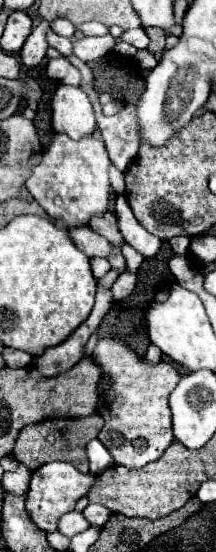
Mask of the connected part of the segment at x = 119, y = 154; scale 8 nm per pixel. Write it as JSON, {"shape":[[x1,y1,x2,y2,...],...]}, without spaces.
{"shape":[[93,83,80,86,93,104,97,127,101,133,101,139,105,141,105,147,109,151,109,159,113,165,123,173,129,163,135,159,139,151,139,119,137,119,137,107,127,105,117,115,105,117,101,113,99,96]]}

